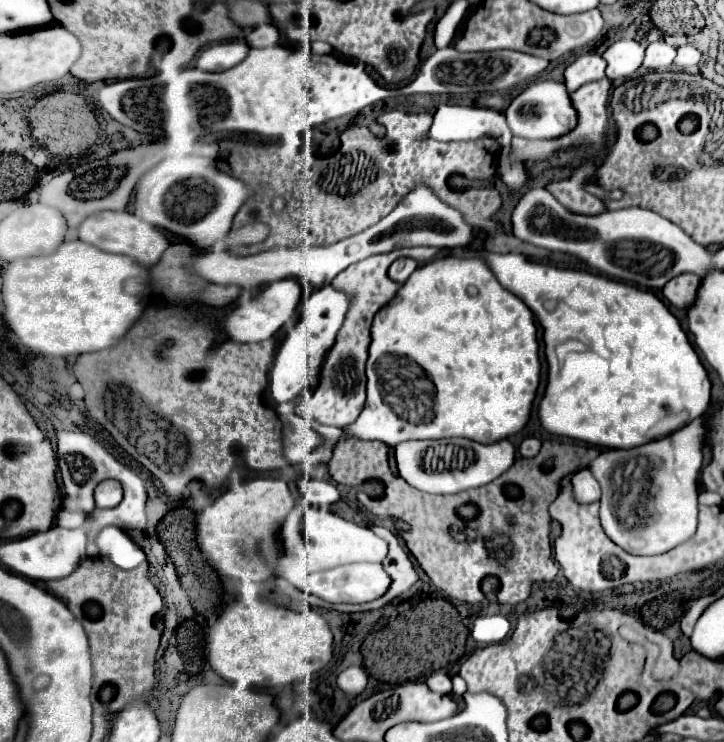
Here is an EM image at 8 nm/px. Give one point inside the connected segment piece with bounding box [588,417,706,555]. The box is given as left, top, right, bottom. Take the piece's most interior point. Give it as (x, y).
(667, 514)

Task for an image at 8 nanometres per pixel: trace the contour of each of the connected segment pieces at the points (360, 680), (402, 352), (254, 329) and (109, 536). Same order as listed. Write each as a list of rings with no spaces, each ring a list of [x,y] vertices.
[[[348,667],[338,675],[338,687],[354,697],[358,697],[366,689],[366,683],[368,683],[368,675],[362,667]]]
[[[438,257],[432,259],[430,263],[424,263],[422,267],[416,267],[416,271],[408,277],[408,281],[400,287],[396,297],[385,305],[386,316],[381,317],[380,309],[373,319],[370,333],[372,333],[372,343],[368,349],[368,361],[366,361],[366,407],[360,413],[360,417],[342,429],[342,435],[330,443],[334,449],[340,439],[364,439],[364,441],[382,441],[390,447],[396,447],[396,443],[412,441],[412,439],[442,439],[442,437],[466,437],[478,443],[496,443],[500,439],[506,439],[514,433],[518,433],[530,415],[530,407],[534,401],[534,393],[538,389],[540,381],[540,361],[538,361],[538,341],[536,341],[536,325],[534,325],[534,315],[532,311],[522,303],[520,297],[504,289],[498,279],[494,277],[492,269],[486,265],[484,257]]]
[[[284,279],[284,281],[270,283],[256,297],[238,303],[226,315],[226,319],[224,319],[224,331],[236,343],[256,343],[256,341],[270,339],[290,319],[290,315],[298,307],[298,303],[300,303],[300,281],[298,279]]]
[[[118,527],[102,529],[96,543],[98,543],[100,555],[110,559],[120,569],[134,569],[146,561],[144,551]]]

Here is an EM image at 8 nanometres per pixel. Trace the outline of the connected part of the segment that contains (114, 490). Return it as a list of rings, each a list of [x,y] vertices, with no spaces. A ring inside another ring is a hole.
[[[102,481],[94,489],[96,507],[116,507],[122,501],[122,487],[118,481]]]

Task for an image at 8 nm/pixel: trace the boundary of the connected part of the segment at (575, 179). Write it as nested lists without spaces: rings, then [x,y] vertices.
[[[586,163],[578,167],[570,179],[550,183],[552,195],[570,211],[576,211],[582,215],[598,215],[606,211],[604,203],[598,197],[584,191],[584,183],[594,175],[594,169],[596,169],[594,163]]]

